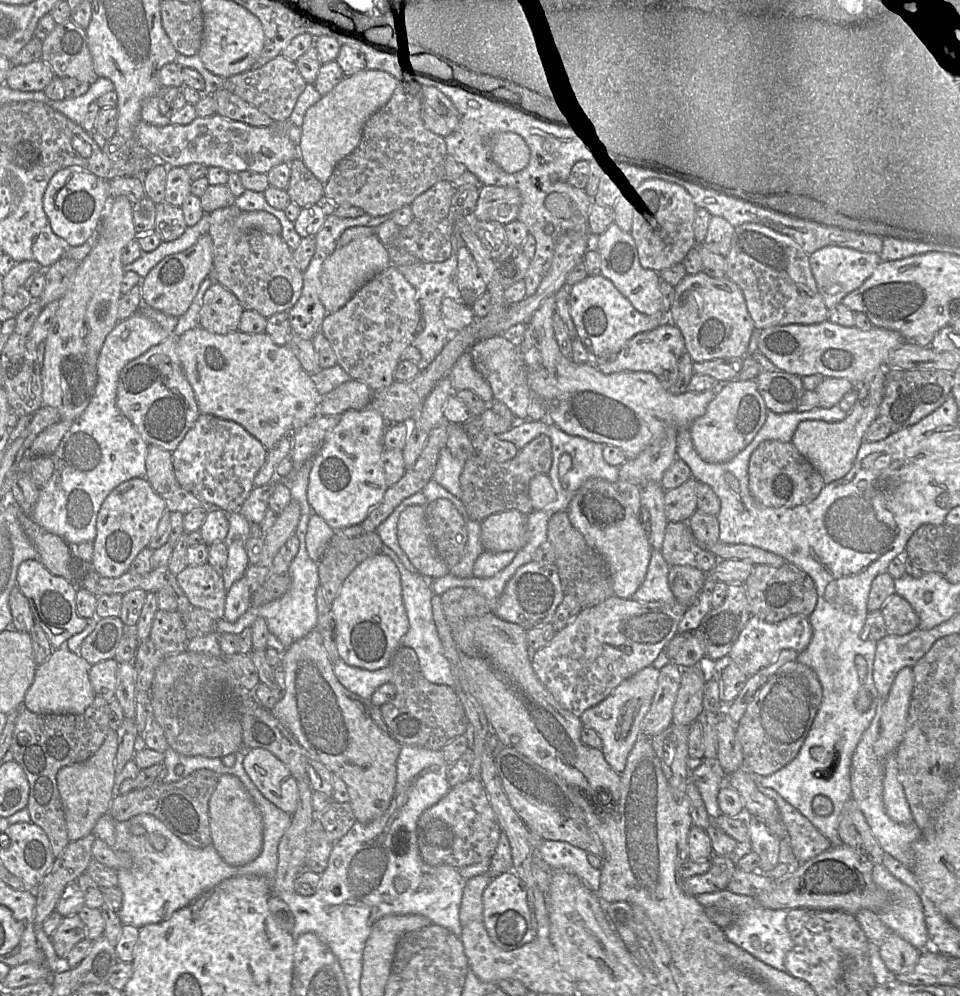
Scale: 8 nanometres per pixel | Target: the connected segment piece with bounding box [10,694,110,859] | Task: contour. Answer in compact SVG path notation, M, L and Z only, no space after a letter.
M98 694L82 714L37 714L25 706L20 707L10 750L14 761L23 769L29 782L29 800L26 808L31 822L46 833L55 859L70 842L56 775L61 768L86 761L96 753L110 729L109 721L109 702Z

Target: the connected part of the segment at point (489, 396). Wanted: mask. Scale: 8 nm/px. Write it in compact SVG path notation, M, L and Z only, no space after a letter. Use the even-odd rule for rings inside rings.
M469 351L464 352L450 370L448 377L452 391L471 390L489 405L493 400L493 392L489 383L475 369Z

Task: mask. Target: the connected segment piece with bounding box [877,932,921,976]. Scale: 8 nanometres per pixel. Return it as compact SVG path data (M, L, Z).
M893 932L880 943L879 953L885 966L894 976L909 971L918 961L920 951Z

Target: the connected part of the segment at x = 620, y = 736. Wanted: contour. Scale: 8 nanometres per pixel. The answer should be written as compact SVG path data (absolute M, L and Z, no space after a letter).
M648 666L621 682L597 705L586 709L579 717L583 727L593 729L601 738L604 759L618 774L626 765L627 757L640 736L640 726L649 711L658 685L660 670Z

